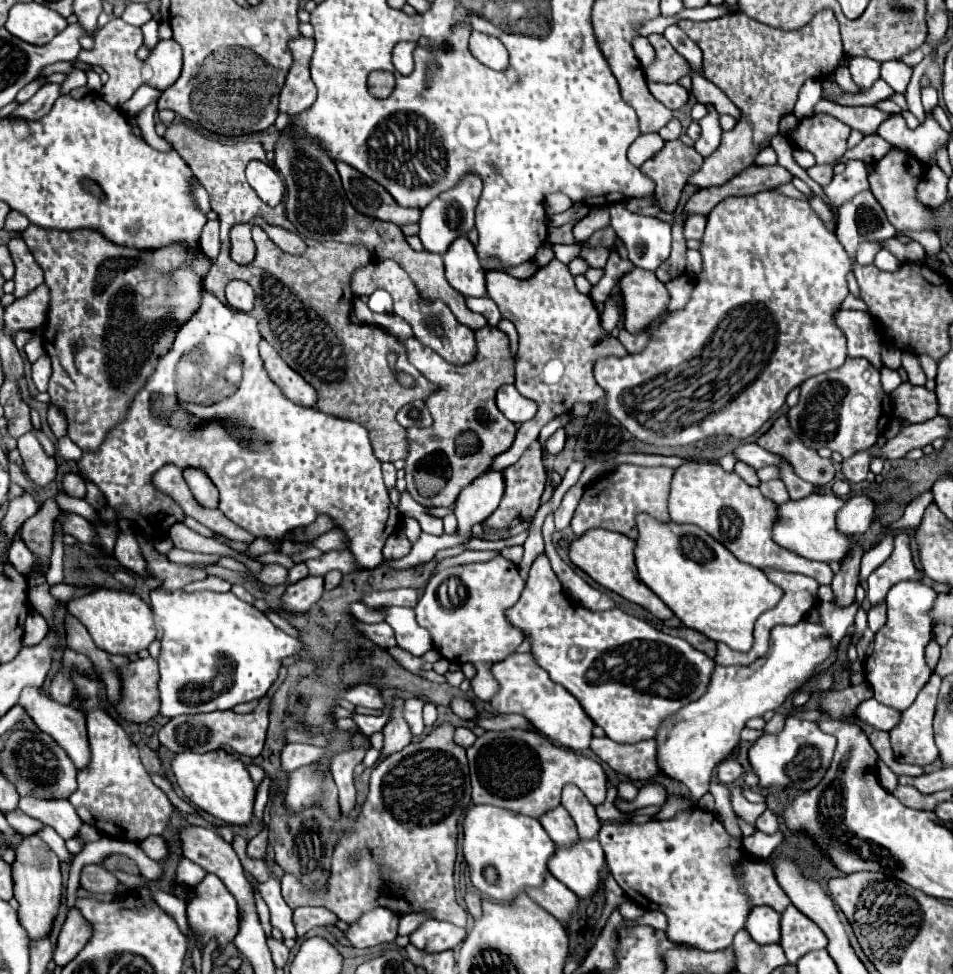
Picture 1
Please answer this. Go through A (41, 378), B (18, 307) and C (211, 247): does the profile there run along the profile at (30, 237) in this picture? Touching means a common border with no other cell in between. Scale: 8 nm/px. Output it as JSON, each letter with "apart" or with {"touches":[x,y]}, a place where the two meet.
{"A":{"touches":[51,369]},"B":{"touches":[49,302]},"C":{"touches":[206,253]}}

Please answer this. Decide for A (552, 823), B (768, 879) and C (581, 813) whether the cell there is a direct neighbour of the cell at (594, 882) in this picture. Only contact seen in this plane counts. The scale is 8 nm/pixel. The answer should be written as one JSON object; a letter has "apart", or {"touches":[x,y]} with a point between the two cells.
{"A":{"touches":[568,846]},"B":{"touches":[603,852]},"C":{"touches":[587,839]}}

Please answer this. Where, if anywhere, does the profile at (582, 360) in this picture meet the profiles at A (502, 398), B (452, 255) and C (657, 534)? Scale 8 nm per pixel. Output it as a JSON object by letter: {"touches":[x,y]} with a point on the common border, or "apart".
{"A":{"touches":[529,399]},"B":{"touches":[485,281]},"C":"apart"}

